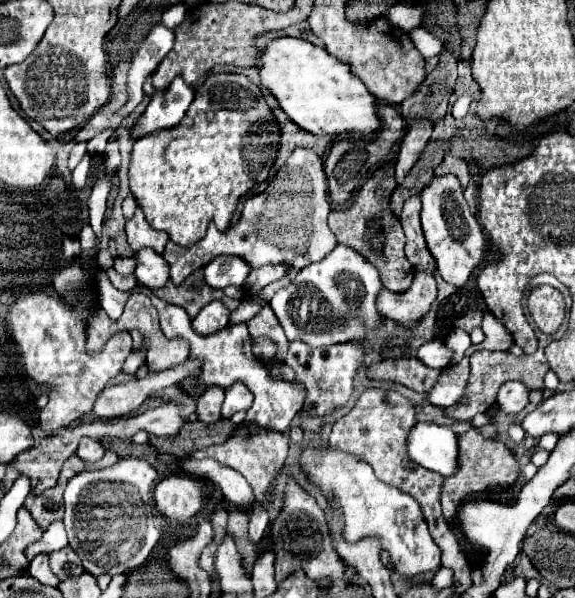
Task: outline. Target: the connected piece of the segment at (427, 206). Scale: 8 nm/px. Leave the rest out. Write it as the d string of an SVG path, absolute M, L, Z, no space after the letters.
M451 173L445 175L433 175L431 183L419 193L421 197L421 225L425 233L425 241L429 251L433 253L437 261L439 275L457 287L463 287L473 273L473 269L485 261L485 253L489 249L487 239L483 237L483 231L477 223L477 219L471 215L469 205L463 197L463 187L459 179Z

